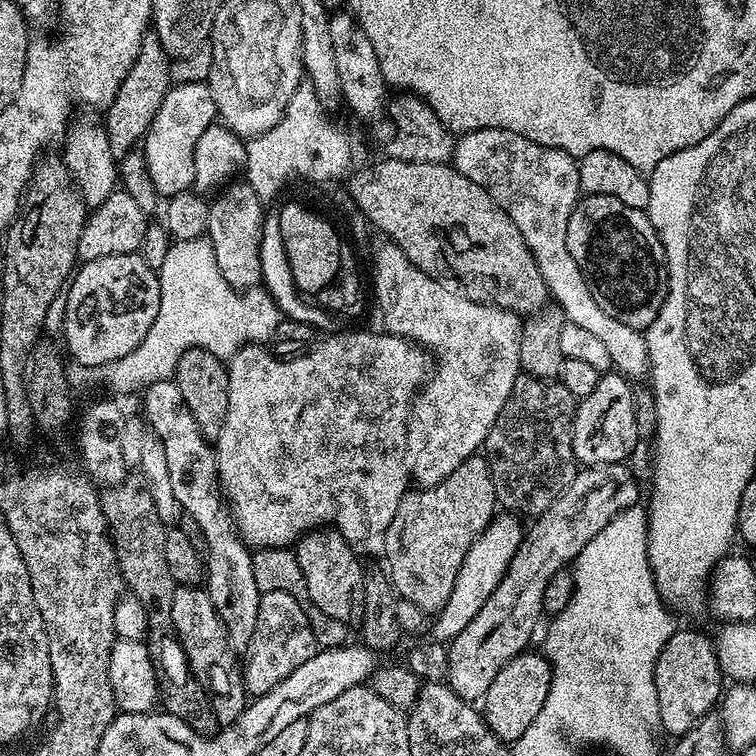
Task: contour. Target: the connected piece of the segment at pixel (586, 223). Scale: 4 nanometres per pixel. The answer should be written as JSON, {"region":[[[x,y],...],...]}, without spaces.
{"region":[[[585,195],[577,200],[570,214],[570,222],[566,226],[566,246],[570,246],[574,262],[578,262],[587,278],[594,302],[598,302],[610,318],[618,318],[618,322],[637,330],[647,330],[654,318],[658,318],[668,293],[668,269],[664,247],[645,209],[626,206],[626,202],[618,202],[618,198]]]}

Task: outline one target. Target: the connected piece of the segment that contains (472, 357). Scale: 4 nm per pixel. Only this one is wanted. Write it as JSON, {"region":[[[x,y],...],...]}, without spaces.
{"region":[[[391,242],[376,252],[376,288],[380,291],[380,304],[384,307],[384,324],[393,336],[403,336],[430,353],[434,367],[417,391],[408,413],[408,466],[410,476],[420,488],[435,486],[462,462],[481,451],[490,426],[498,418],[514,382],[522,374],[520,366],[521,317],[505,308],[498,308],[488,302],[472,300],[463,291],[455,292],[440,280],[416,264]]]}

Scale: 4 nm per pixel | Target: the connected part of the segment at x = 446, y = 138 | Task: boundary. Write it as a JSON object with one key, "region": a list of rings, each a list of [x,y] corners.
{"region":[[[396,94],[386,104],[388,117],[376,128],[376,140],[380,143],[383,155],[389,160],[406,162],[434,162],[442,164],[451,161],[454,156],[454,136],[445,128],[444,123],[430,110],[430,106],[421,98],[411,94]]]}

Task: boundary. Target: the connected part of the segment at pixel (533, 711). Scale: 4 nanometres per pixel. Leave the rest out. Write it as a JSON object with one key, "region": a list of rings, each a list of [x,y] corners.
{"region":[[[525,650],[510,658],[510,662],[498,670],[494,682],[490,682],[490,690],[486,690],[482,701],[484,721],[488,723],[490,731],[505,742],[515,742],[526,734],[526,726],[538,718],[542,702],[546,702],[546,694],[550,694],[552,665],[539,651],[532,651]]]}

